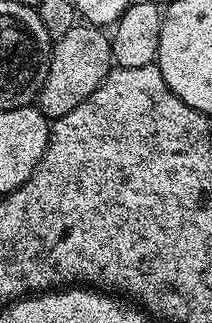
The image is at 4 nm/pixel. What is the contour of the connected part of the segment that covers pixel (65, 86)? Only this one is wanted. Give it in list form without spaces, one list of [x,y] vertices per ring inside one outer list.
[[[91,25],[72,27],[66,37],[52,43],[46,81],[38,96],[40,112],[51,121],[70,113],[70,109],[78,109],[78,105],[82,105],[82,101],[102,85],[113,66],[112,40],[101,28]]]

